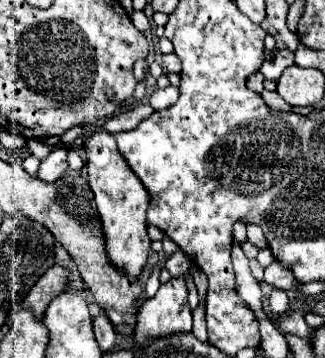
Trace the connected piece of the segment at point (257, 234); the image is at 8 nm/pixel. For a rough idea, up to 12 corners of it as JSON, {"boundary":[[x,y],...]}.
{"boundary":[[247,226],[247,238],[259,250],[267,248],[263,230]]}

